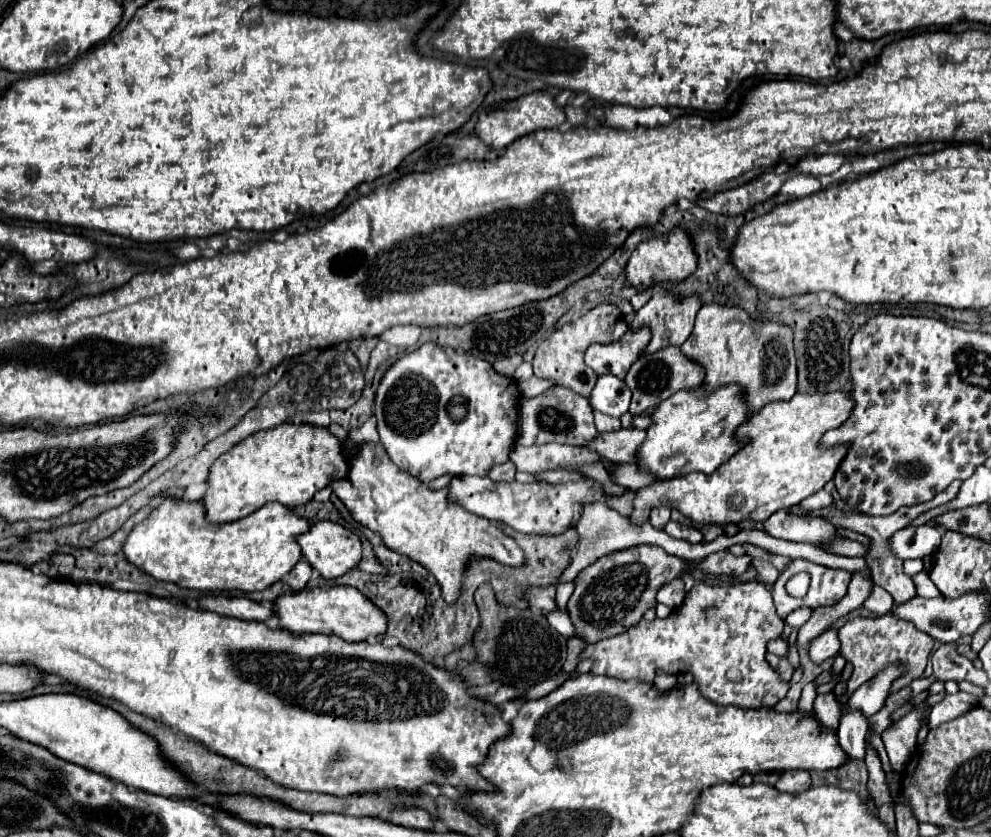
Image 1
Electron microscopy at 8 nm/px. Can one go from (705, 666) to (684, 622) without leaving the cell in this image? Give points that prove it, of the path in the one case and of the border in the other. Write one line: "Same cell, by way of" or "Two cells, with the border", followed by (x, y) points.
Same cell, by way of (690, 638)

